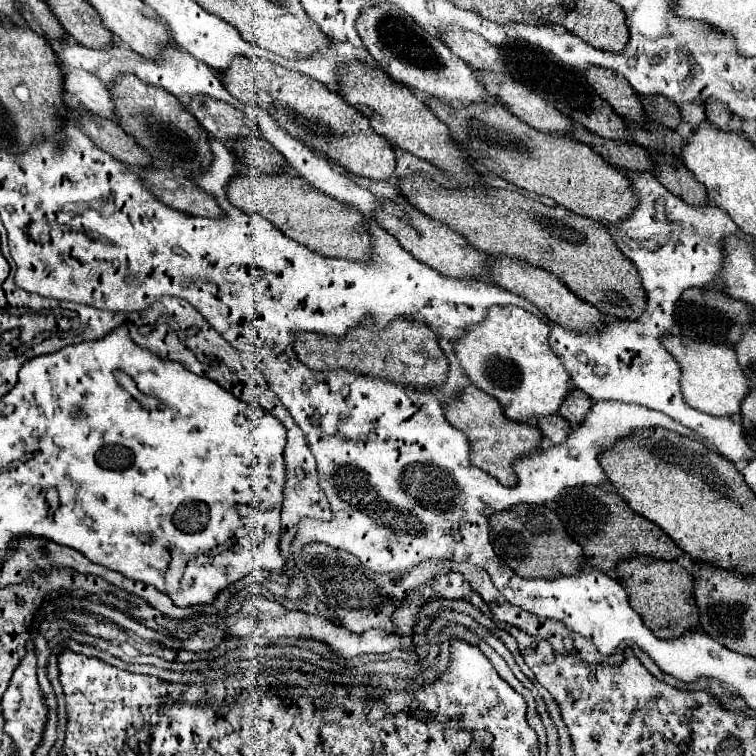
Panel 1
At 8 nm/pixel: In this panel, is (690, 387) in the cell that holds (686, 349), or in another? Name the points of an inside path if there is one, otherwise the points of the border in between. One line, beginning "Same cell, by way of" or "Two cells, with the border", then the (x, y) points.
Same cell, by way of (691, 368)

